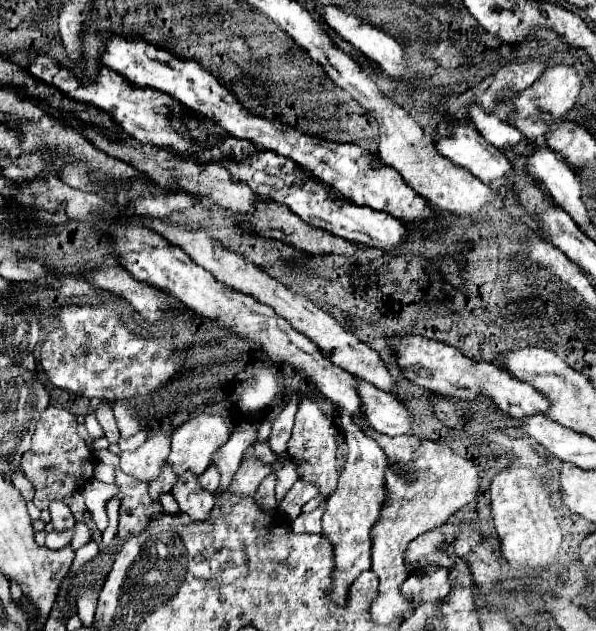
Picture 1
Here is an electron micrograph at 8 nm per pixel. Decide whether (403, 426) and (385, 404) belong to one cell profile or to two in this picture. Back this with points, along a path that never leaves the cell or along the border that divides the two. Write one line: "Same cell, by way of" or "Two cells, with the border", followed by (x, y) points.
Same cell, by way of (391, 417)

